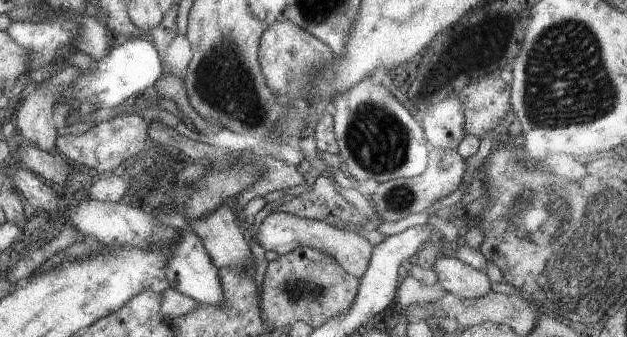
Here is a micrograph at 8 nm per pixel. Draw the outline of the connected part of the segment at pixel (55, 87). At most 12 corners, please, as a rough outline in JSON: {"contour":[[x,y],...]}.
{"contour":[[65,65],[17,106],[20,134],[58,154],[52,119],[57,93],[78,73]]}

